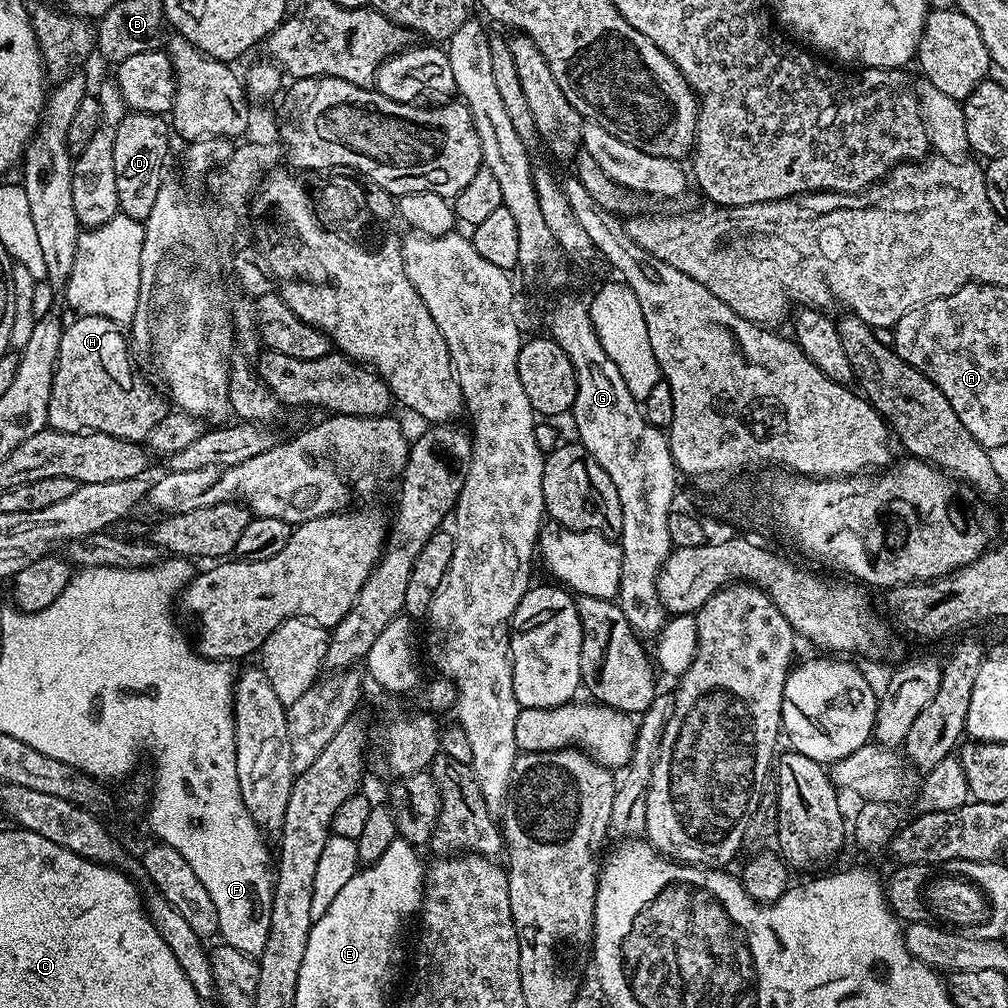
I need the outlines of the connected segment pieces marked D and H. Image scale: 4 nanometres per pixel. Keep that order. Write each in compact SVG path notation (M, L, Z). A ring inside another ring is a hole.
M129 111L128 115L122 118L122 122L118 122L118 130L114 134L114 182L118 186L118 202L123 215L143 222L148 219L150 210L154 210L158 190L166 179L164 159L168 156L168 136L170 137L170 124L164 116Z
M101 316L75 317L72 325L65 327L60 334L58 358L50 390L50 406L48 407L48 427L59 432L90 432L90 426L96 424L92 420L92 378L100 378L100 386L104 386L104 362L106 370L120 366L118 362L134 362L130 351L130 340L112 320Z

